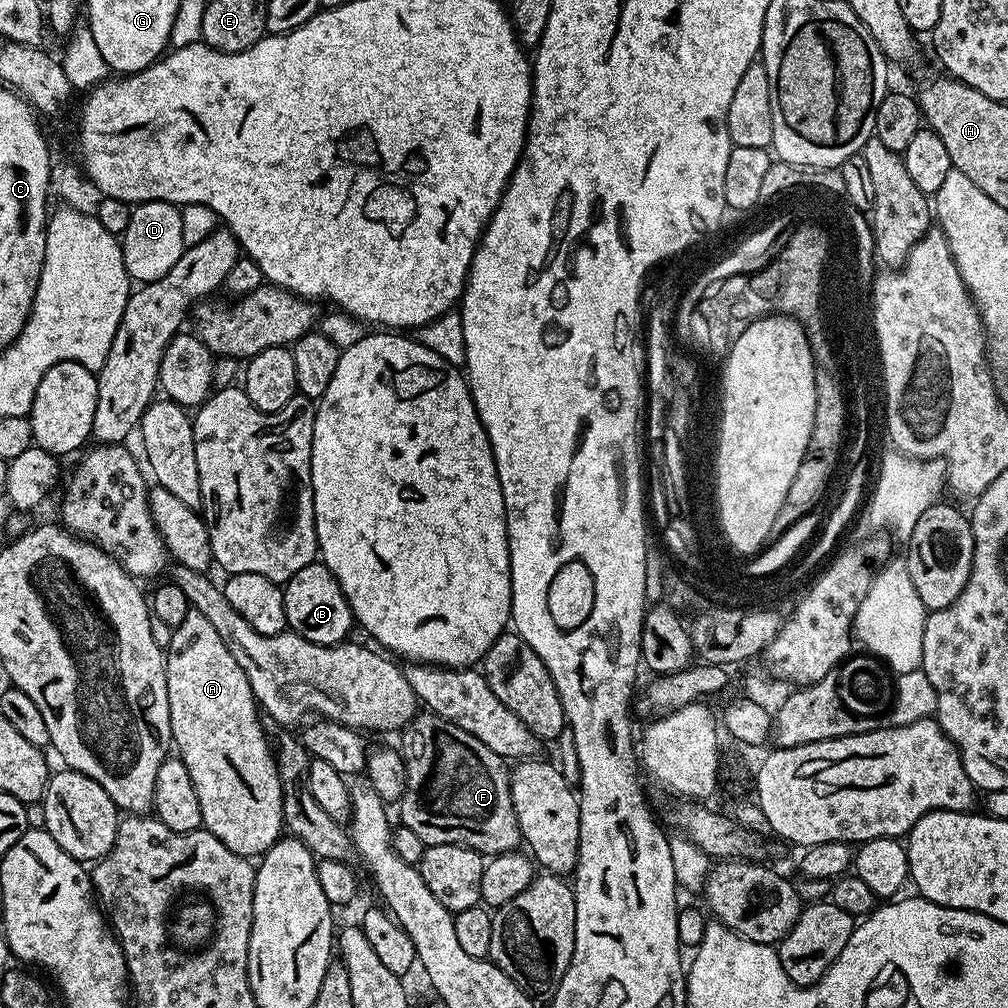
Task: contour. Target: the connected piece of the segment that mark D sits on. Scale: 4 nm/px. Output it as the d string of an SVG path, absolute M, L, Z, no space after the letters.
M151 200L150 202L135 205L132 208L130 223L120 237L120 243L122 245L125 268L131 281L141 285L160 281L170 272L171 267L178 262L187 247L183 237L180 208L165 200Z

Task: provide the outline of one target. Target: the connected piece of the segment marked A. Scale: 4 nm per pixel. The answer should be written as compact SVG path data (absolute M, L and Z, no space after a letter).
M195 610L188 611L186 619L182 621L182 626L171 629L169 636L172 637L169 638L168 644L166 640L164 665L166 666L166 690L170 698L172 742L175 751L180 751L177 753L179 759L184 761L186 770L190 770L190 782L194 782L194 790L198 794L198 806L202 810L203 827L218 837L231 852L236 852L245 858L259 857L267 852L277 840L281 839L284 815L282 814L282 782L278 778L276 757L272 754L272 745L262 723L262 712L257 705L256 696L250 690L250 682L246 678L242 666L238 666L238 662L234 662L234 654L230 654L230 650L226 650L226 642L222 642L218 630L214 630L214 625L202 614L198 614Z

